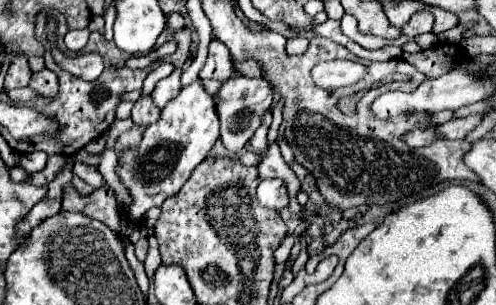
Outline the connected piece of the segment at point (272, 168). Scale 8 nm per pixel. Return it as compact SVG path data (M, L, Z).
M273 142L269 146L265 158L257 168L260 178L281 178L287 186L290 198L295 197L301 189L300 181L291 168L285 163L279 145L276 142Z

